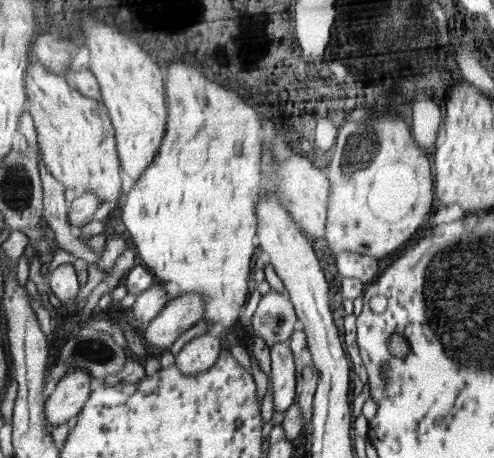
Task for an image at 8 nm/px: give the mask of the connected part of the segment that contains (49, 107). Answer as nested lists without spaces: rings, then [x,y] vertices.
[[[41,62],[30,63],[29,72],[25,79],[30,101],[28,111],[35,126],[40,160],[44,161],[48,172],[56,180],[63,182],[67,188],[97,194],[101,204],[110,200],[117,200],[117,206],[122,205],[124,193],[120,181],[120,159],[116,148],[115,130],[111,118],[108,118],[108,109],[105,104],[78,92],[68,83],[64,74],[48,72]]]

